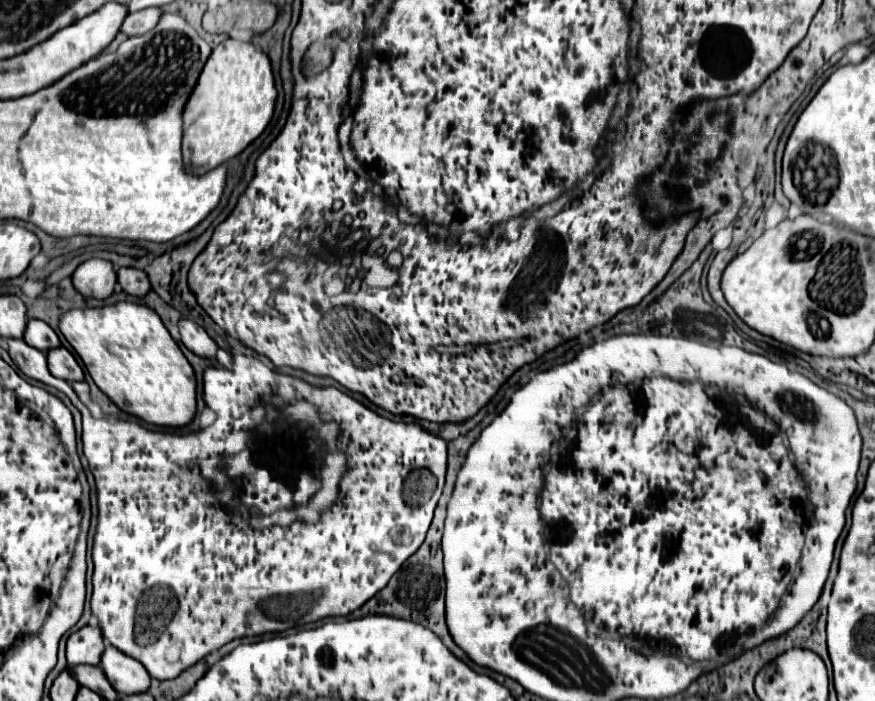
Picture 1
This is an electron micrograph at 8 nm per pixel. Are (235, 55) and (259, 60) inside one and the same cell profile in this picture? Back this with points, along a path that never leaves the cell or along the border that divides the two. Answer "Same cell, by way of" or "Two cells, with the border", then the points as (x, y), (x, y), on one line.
Same cell, by way of (253, 62)

